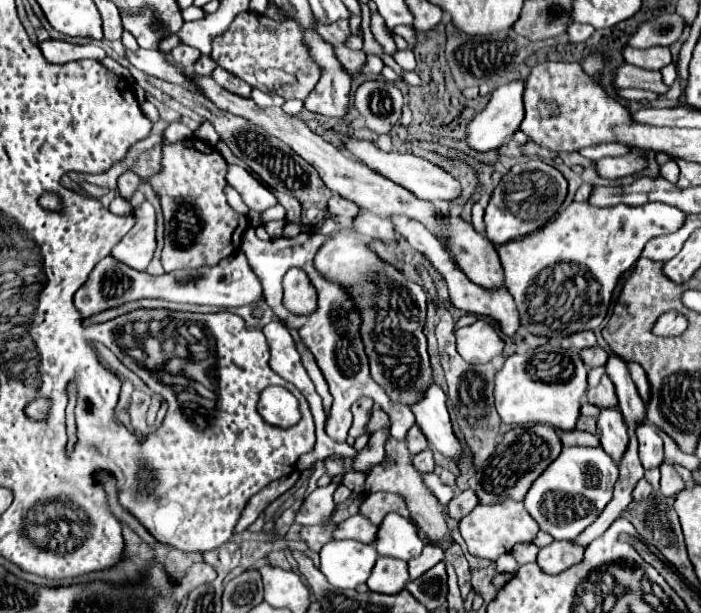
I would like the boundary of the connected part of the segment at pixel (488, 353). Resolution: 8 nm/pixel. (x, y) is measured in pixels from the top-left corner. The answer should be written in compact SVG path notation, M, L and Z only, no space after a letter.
M479 319L473 325L457 329L455 337L457 351L467 363L489 363L491 359L503 355L505 343L489 321Z

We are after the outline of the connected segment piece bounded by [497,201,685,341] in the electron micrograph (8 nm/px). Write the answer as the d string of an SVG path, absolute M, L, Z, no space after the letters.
M573 201L539 231L499 245L497 251L503 265L505 287L517 303L521 327L533 335L547 337L549 341L563 339L579 331L597 329L607 315L611 295L617 287L619 277L637 261L645 243L657 235L677 231L683 225L683 221L685 213L665 203L645 203L639 207L595 207L591 203Z

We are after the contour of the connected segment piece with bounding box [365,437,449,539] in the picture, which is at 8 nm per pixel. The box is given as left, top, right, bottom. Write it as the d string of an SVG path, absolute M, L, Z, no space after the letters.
M389 437L387 445L385 445L385 451L387 451L387 457L393 461L393 465L379 465L377 469L373 469L373 473L369 473L367 477L367 483L365 483L365 491L367 493L375 493L375 491L389 491L389 493L399 493L407 499L407 507L413 515L413 519L419 523L419 527L427 533L427 537L431 539L445 539L449 535L449 527L445 523L445 509L443 505L431 495L431 491L423 485L423 479L421 479L421 473L411 465L411 459L409 459L409 451L407 451L407 445L405 441L395 441L393 437Z

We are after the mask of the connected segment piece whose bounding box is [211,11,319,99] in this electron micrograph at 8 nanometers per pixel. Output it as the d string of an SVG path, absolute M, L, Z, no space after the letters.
M245 11L233 19L233 23L223 35L213 37L211 59L225 71L249 83L251 87L257 87L257 79L255 79L257 69L267 69L267 67L281 69L293 75L295 83L287 83L287 91L277 91L277 93L283 99L305 99L319 81L319 67L309 57L301 39L303 39L301 29L295 21L271 21L265 15Z

